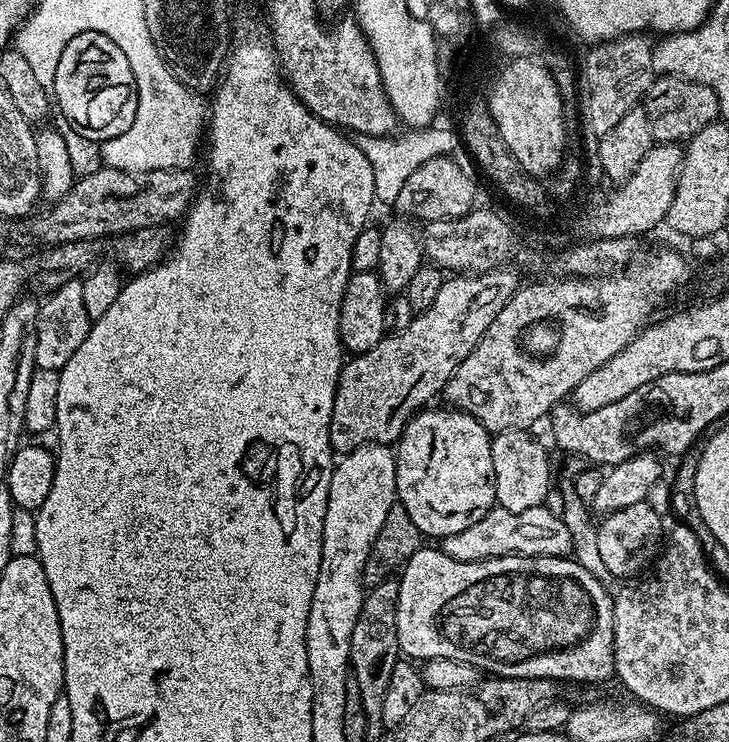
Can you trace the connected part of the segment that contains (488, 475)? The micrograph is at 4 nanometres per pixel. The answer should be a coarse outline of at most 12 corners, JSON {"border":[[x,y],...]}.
{"border":[[417,412],[395,449],[396,499],[425,537],[496,504],[492,436]]}

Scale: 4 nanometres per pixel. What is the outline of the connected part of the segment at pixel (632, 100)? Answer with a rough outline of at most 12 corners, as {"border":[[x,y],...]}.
{"border":[[644,34],[589,47],[578,68],[588,136],[614,130],[658,79]]}

